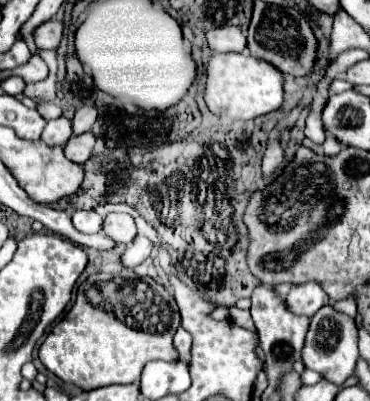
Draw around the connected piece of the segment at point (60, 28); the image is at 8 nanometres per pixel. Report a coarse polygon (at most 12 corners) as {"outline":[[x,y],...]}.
{"outline":[[48,20],[34,32],[38,48],[56,48],[64,22]]}

